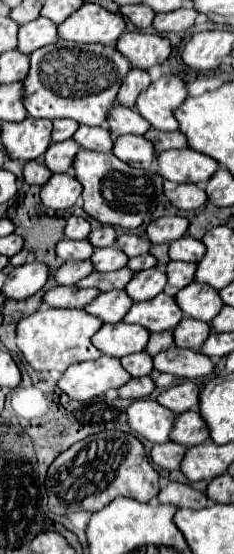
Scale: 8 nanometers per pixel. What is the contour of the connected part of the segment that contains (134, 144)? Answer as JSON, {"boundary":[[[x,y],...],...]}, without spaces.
{"boundary":[[[133,134],[119,136],[115,140],[113,154],[119,160],[123,160],[123,162],[127,162],[131,166],[143,168],[143,170],[149,170],[149,166],[157,158],[153,142],[149,142],[145,136],[133,136]]]}

